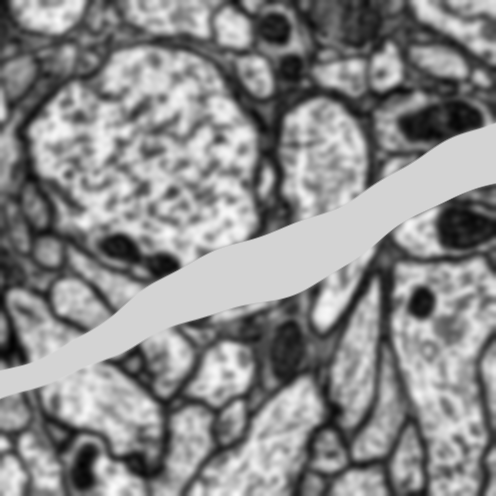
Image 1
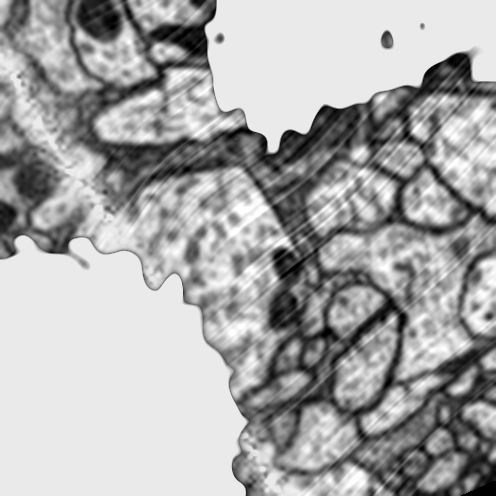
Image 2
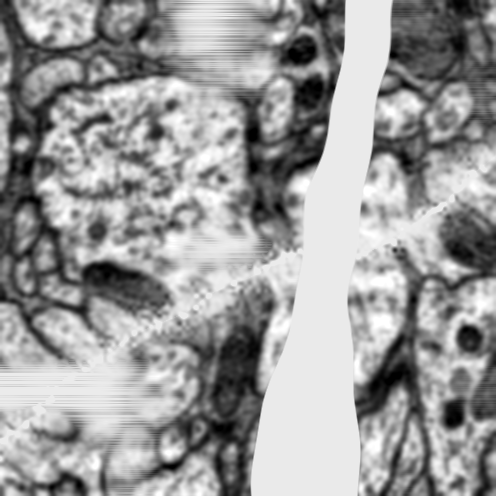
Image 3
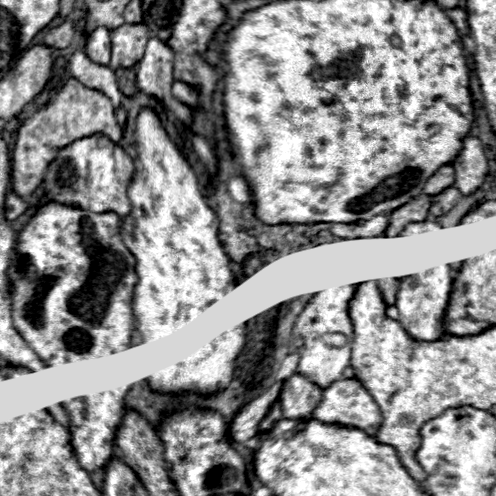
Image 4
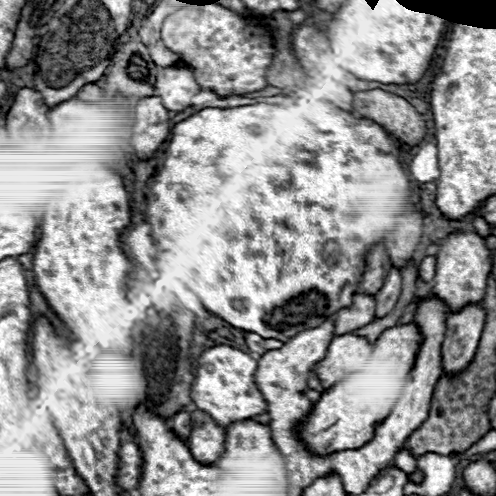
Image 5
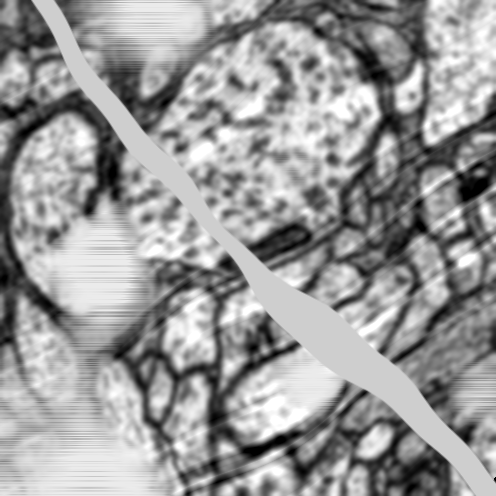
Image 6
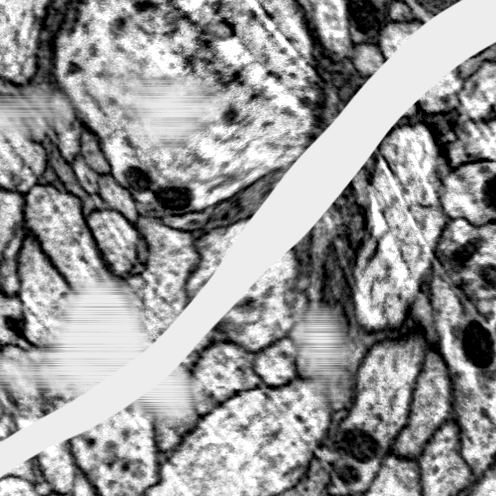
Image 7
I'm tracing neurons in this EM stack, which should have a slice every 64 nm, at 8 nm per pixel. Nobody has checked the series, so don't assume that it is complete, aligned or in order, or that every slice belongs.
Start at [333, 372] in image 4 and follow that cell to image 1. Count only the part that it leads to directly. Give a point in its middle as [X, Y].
[227, 371]

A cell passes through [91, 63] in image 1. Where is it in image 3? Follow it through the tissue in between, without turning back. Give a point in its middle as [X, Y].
[99, 69]

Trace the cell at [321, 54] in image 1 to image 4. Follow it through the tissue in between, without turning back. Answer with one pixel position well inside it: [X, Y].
[134, 14]

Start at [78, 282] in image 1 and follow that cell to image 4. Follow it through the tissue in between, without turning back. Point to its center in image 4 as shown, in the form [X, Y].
[422, 296]

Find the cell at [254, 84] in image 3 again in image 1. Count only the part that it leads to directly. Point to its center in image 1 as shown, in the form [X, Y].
[232, 29]

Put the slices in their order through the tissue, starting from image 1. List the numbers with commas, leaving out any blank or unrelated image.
1, 6, 5, 3, 7, 2, 4

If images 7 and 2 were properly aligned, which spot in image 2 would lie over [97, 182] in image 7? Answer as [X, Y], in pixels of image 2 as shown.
[308, 343]

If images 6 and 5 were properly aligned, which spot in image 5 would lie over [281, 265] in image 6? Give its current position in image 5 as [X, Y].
[297, 333]

